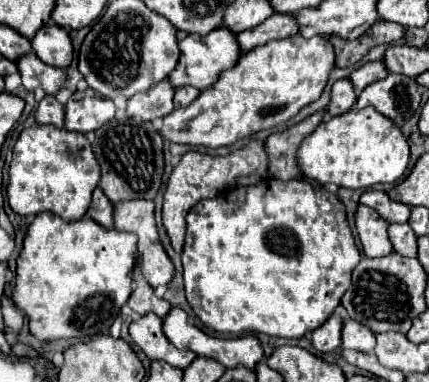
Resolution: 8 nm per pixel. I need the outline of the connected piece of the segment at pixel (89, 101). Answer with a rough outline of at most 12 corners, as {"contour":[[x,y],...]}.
{"contour":[[94,90],[66,102],[66,130],[90,132],[110,122],[116,106]]}

